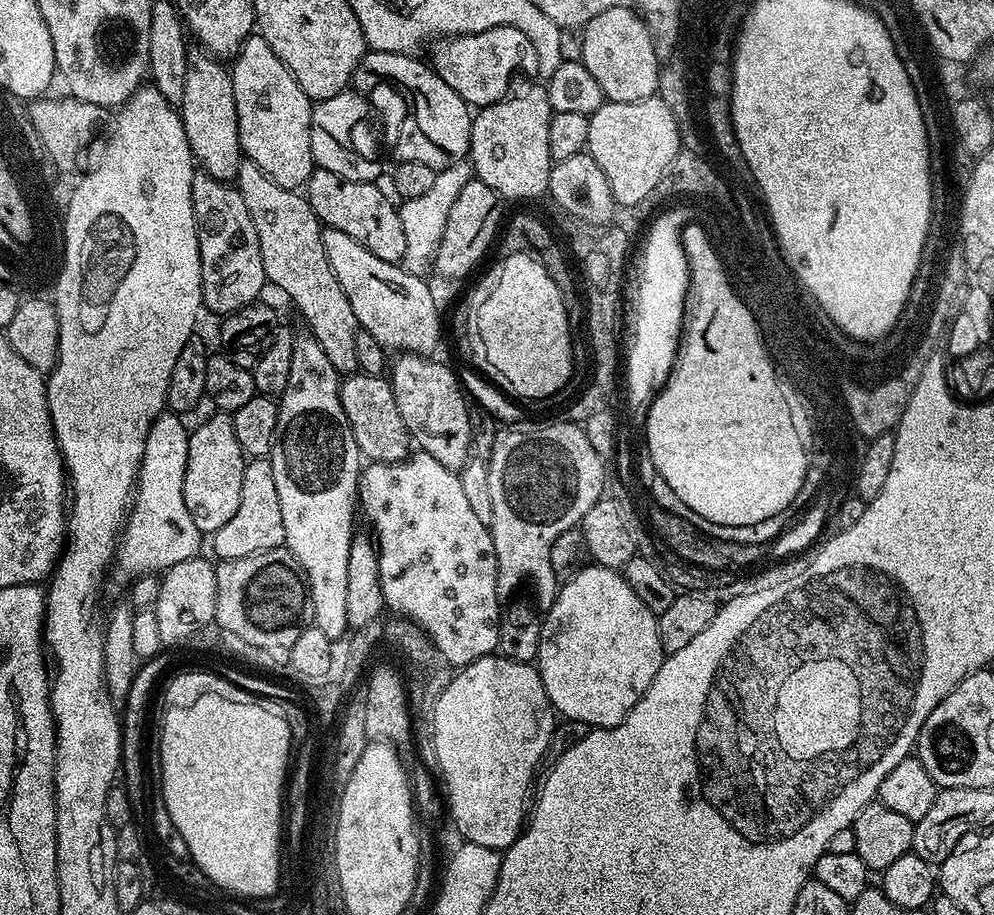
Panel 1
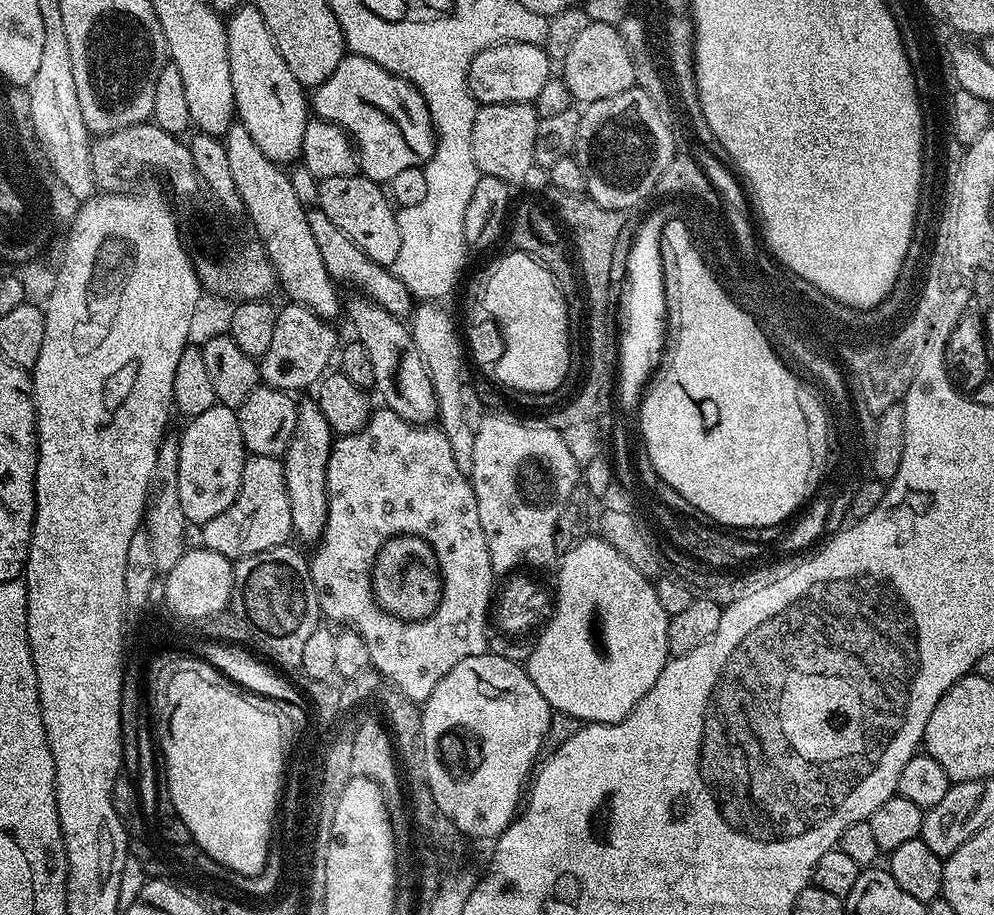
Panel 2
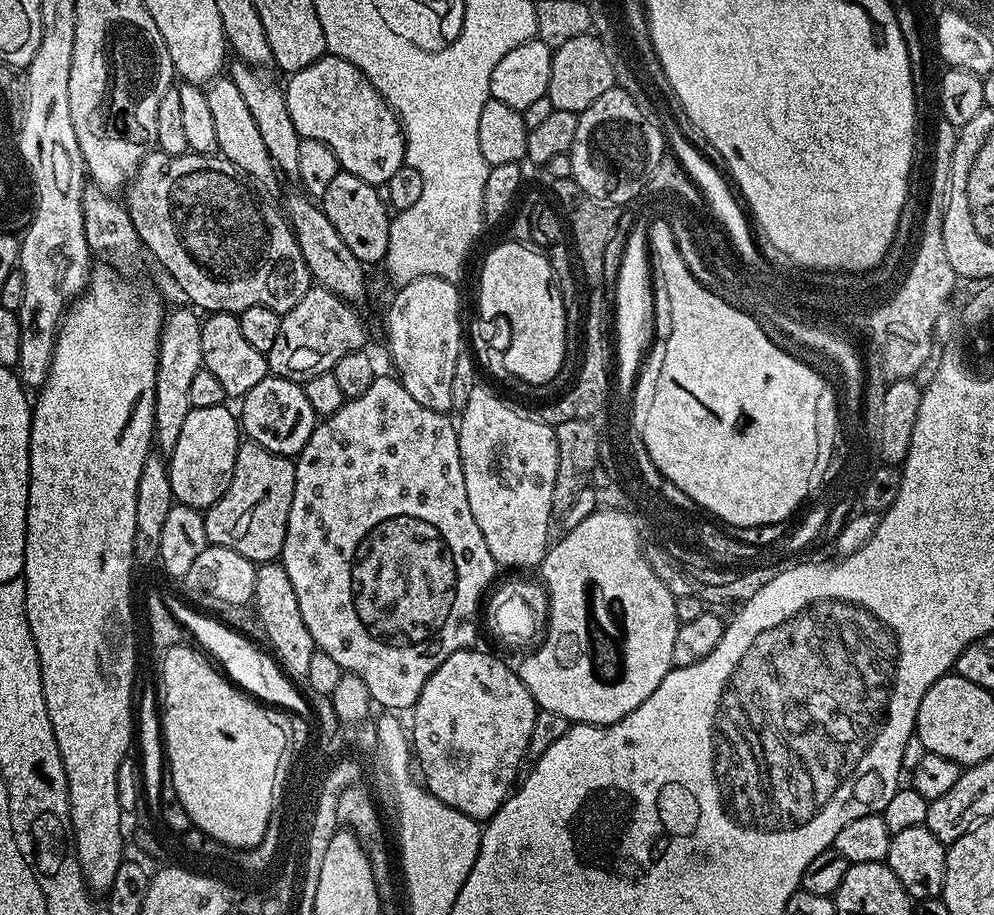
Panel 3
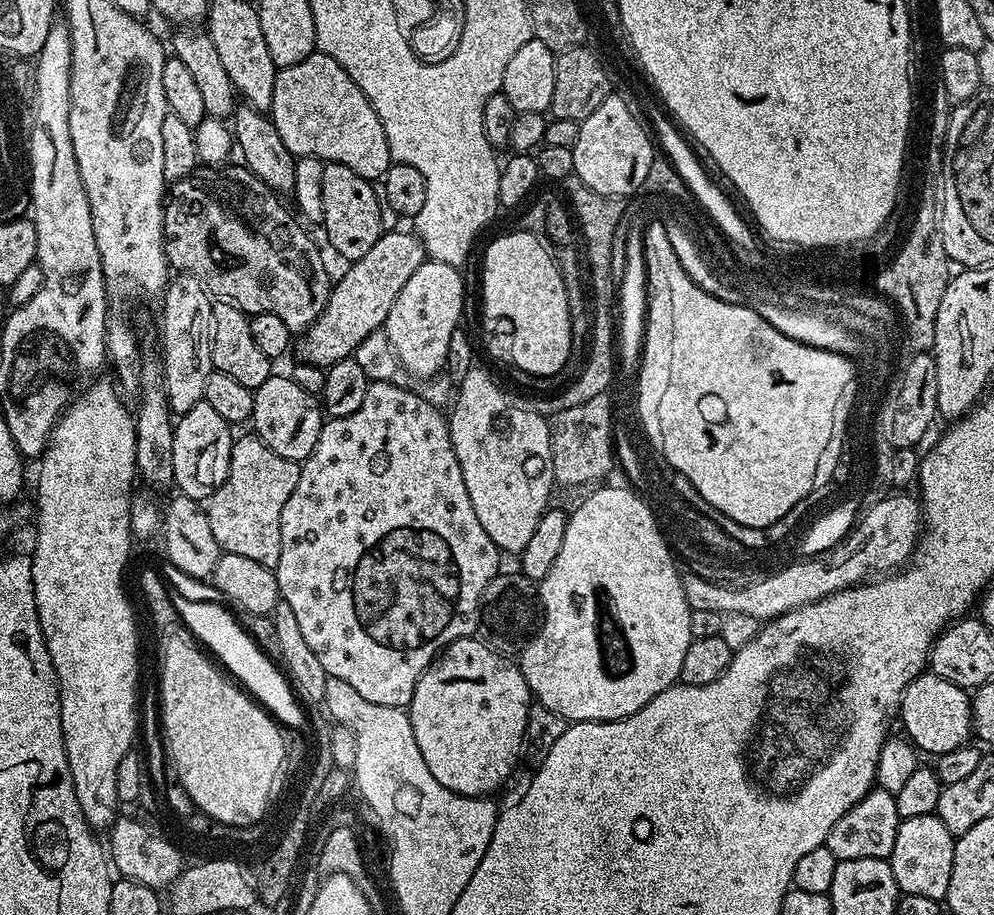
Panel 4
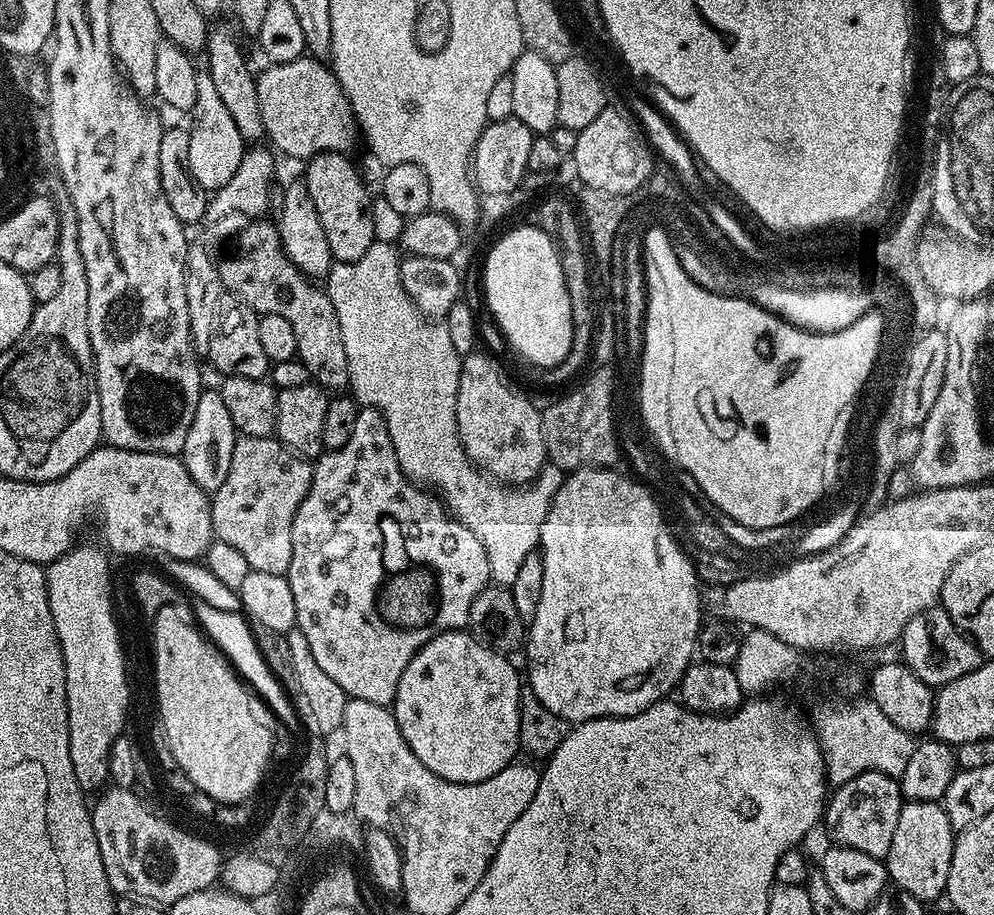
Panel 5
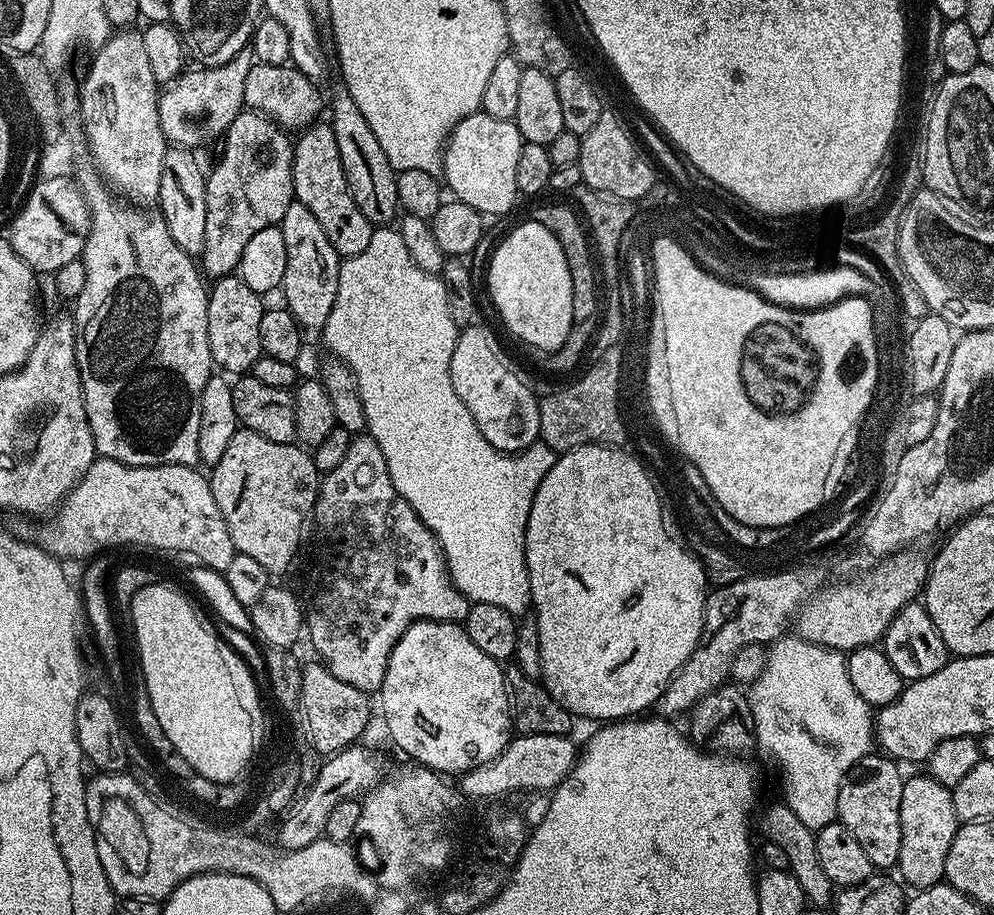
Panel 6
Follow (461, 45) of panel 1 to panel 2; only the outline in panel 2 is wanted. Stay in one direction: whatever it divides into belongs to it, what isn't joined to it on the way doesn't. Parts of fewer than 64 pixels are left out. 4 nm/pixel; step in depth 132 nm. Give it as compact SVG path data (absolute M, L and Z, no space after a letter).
M495 44L482 50L468 67L468 89L477 105L535 102L553 75L553 61L539 44Z

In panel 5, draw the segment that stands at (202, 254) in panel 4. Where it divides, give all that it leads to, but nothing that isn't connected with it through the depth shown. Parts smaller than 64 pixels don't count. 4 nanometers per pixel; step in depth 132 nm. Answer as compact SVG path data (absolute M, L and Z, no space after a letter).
M260 218L251 225L252 240L256 243L253 252L244 252L241 256L232 256L229 260L220 260L220 280L224 284L225 293L233 292L236 298L242 298L242 302L248 308L252 308L260 316L266 314L278 314L286 318L294 329L294 335L298 342L296 355L308 368L309 377L325 390L344 390L349 387L348 363L346 362L346 346L342 342L342 326L338 326L338 314L334 302L330 302L327 291L320 288L319 283L313 282L309 277L302 275L298 266L285 254L284 247L280 241L280 231L275 223Z

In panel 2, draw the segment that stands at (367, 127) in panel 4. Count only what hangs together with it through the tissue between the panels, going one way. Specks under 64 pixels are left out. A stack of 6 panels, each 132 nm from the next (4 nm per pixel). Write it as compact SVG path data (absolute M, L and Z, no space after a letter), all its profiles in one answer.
M346 54L342 62L338 62L338 70L311 93L310 108L319 119L340 125L357 145L366 143L383 130L384 124L380 121L383 116L396 127L396 133L384 144L388 152L379 156L379 146L372 144L368 148L368 160L359 161L359 171L377 182L387 182L401 170L427 164L438 143L432 109L419 88L409 80L390 74L378 66L378 62L370 62L370 58Z

